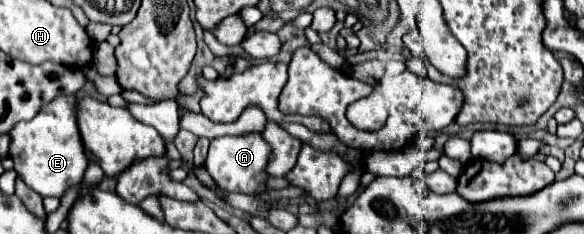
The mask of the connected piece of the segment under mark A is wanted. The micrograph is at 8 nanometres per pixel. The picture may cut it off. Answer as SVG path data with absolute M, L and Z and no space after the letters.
M246 133L244 137L220 137L220 139L212 139L210 141L210 149L208 149L208 157L204 161L204 167L208 169L208 173L212 175L212 179L226 191L230 193L244 193L244 195L260 195L260 193L268 193L270 187L266 185L268 181L268 157L270 157L268 143L262 139L262 133Z

